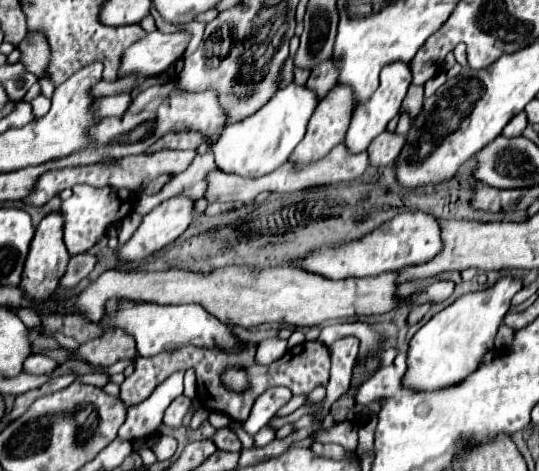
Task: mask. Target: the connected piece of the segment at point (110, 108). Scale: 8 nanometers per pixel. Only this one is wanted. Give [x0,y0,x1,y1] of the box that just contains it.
[96,94,132,118]

